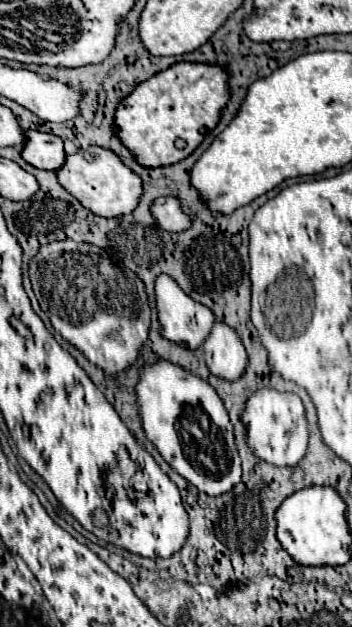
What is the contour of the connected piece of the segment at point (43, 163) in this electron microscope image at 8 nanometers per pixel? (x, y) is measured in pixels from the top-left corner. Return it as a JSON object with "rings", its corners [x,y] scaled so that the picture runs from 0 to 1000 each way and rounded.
{"rings":[[[71,209],[71,234],[65,234],[65,254],[88,260],[94,266],[111,270],[168,270],[185,260],[185,238],[179,238],[179,222],[145,212],[116,212],[116,209]]]}

